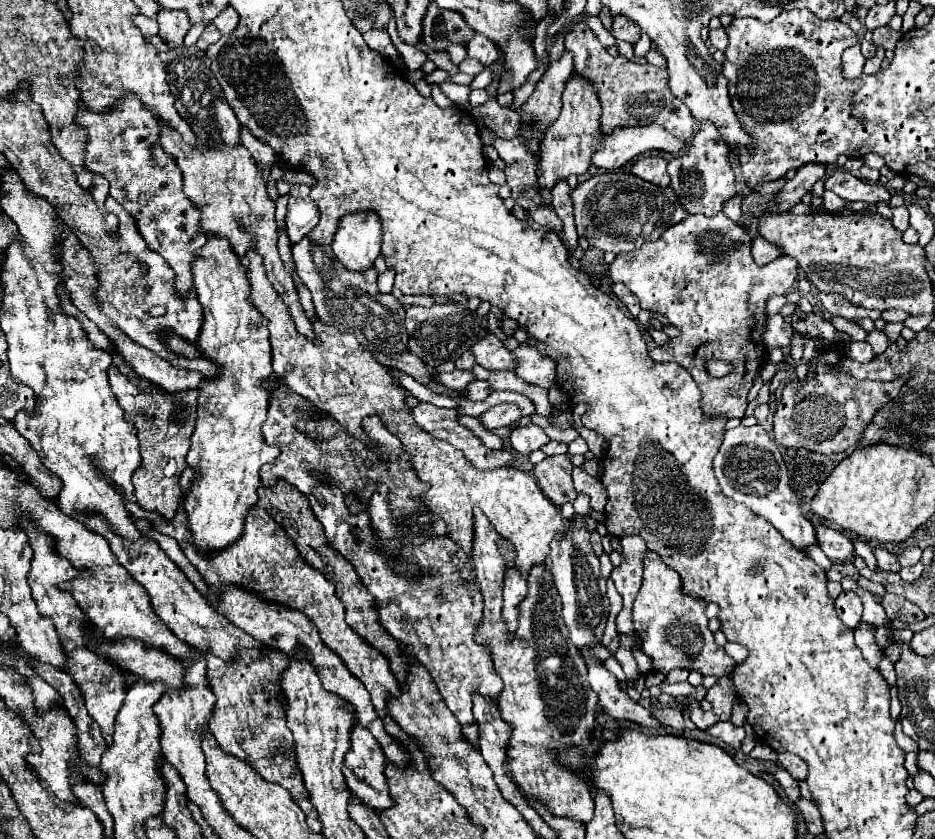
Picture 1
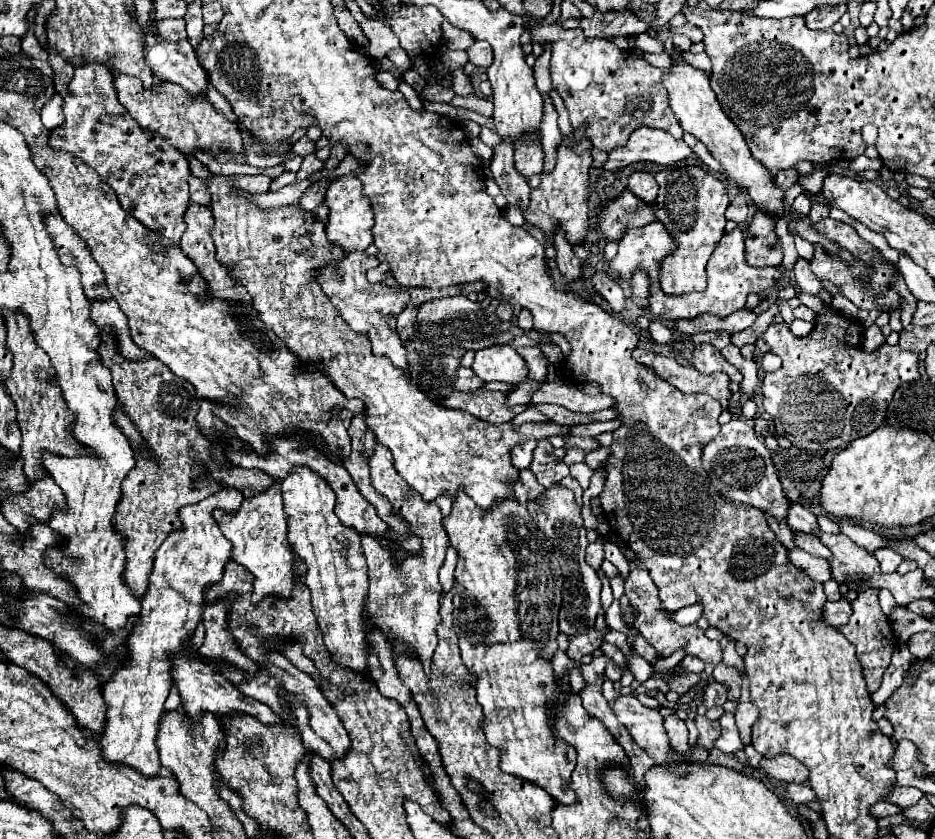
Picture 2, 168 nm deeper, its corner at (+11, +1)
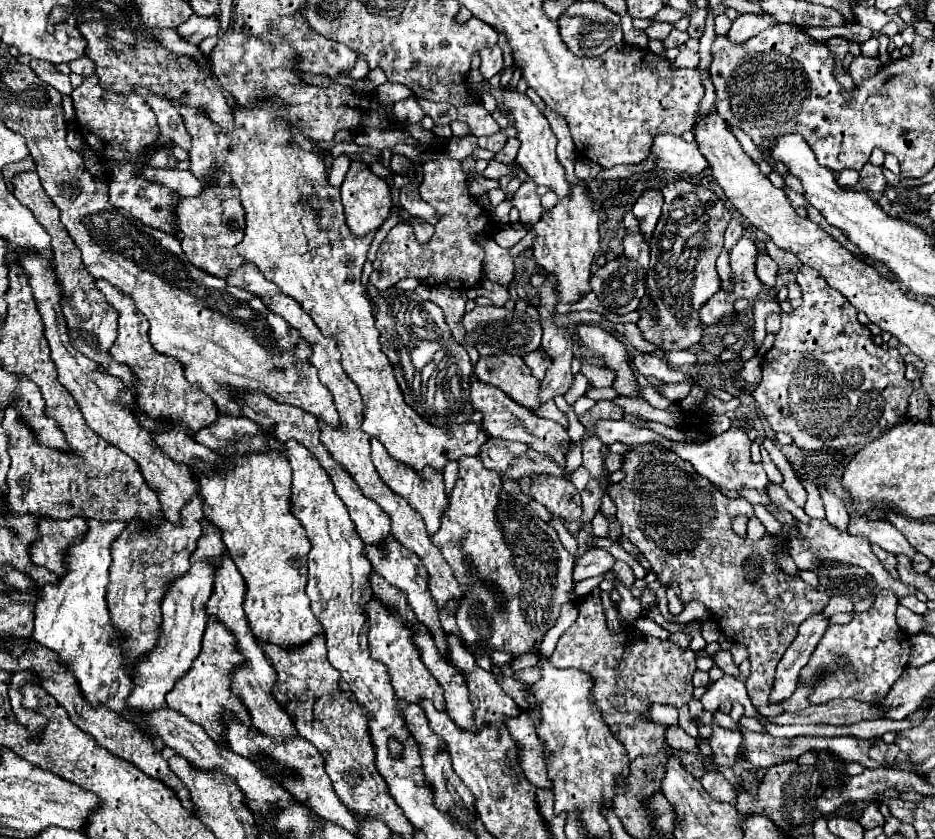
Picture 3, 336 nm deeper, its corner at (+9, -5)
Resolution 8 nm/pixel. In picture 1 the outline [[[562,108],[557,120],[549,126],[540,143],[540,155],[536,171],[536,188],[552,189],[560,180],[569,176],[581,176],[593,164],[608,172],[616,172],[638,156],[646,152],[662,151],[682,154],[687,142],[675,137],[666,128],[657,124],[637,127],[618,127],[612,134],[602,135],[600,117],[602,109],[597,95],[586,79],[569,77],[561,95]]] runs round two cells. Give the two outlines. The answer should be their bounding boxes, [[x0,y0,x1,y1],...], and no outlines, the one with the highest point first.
[[536,77,604,189],[592,124,687,172]]

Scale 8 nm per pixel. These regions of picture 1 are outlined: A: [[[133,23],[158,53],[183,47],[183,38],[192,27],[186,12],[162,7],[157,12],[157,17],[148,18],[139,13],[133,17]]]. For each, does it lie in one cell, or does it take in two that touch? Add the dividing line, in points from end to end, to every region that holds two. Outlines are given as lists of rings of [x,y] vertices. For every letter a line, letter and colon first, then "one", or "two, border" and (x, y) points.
A: two, border (156, 17), (159, 35), (171, 49)

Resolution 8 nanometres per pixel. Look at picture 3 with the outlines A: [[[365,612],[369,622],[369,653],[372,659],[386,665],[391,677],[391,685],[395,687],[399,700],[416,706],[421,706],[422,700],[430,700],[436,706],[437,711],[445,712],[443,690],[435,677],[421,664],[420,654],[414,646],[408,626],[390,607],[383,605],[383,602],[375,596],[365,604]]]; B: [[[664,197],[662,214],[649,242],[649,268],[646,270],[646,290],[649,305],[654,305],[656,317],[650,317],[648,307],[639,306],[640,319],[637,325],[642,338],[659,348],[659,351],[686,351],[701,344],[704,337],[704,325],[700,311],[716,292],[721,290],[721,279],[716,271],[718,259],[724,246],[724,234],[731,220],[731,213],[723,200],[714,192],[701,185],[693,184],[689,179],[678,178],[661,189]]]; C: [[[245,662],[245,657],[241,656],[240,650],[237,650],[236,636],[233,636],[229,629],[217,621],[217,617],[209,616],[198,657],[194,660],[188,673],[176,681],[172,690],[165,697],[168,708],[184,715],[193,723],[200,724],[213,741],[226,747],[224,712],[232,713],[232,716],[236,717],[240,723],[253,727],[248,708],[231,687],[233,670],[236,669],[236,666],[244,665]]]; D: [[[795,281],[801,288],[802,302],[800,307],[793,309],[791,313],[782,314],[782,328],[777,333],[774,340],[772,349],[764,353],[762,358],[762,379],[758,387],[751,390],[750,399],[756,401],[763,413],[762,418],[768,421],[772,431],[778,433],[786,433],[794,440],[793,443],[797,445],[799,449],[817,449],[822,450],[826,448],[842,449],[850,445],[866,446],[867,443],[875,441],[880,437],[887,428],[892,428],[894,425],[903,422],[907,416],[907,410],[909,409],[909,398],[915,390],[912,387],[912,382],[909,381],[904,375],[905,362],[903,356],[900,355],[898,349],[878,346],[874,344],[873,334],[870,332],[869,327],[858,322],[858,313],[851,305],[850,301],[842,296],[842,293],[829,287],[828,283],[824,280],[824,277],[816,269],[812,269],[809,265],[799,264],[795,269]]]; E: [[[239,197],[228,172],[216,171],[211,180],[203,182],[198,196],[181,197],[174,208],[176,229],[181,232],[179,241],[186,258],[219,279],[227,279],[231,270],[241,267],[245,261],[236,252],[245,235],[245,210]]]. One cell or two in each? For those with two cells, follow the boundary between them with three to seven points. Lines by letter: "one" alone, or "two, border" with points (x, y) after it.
A: one
B: one
C: one
D: one
E: one

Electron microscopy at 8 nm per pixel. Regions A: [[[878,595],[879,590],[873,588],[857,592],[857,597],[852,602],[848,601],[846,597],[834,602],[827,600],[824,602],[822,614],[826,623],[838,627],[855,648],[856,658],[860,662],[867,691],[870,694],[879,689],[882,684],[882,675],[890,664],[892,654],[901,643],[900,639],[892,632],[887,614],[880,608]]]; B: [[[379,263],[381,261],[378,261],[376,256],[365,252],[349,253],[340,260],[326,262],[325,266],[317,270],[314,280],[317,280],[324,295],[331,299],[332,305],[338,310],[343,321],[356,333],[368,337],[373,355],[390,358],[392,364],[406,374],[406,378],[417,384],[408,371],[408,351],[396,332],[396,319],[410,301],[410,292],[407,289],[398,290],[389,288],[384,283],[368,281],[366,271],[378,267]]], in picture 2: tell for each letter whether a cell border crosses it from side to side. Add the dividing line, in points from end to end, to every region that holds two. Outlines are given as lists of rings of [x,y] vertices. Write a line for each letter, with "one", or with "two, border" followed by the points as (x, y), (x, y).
A: two, border (851, 602), (849, 618), (842, 626), (838, 627)
B: one

